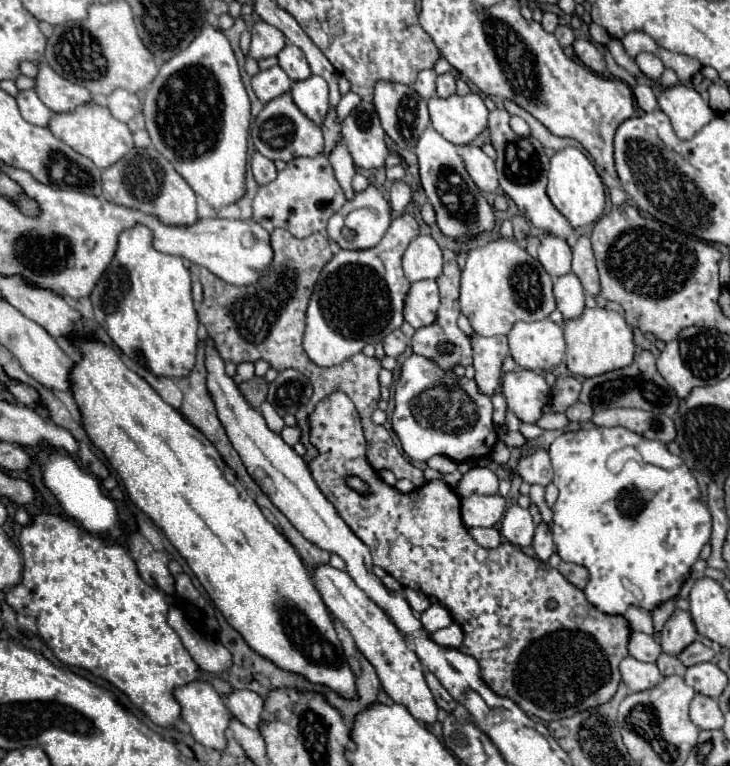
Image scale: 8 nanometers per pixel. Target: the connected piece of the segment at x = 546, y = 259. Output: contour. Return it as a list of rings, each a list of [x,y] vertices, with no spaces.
[[[546,234],[538,248],[538,258],[550,276],[562,276],[570,272],[572,250],[570,246],[552,234]]]

